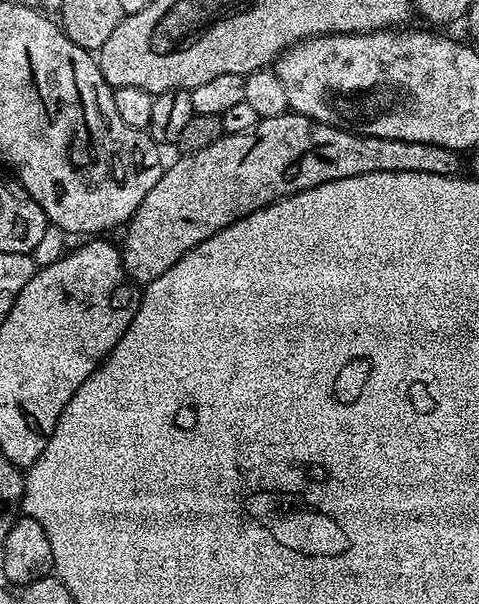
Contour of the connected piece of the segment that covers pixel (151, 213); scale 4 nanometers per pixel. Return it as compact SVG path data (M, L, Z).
M289 113L260 119L256 127L237 135L223 134L207 149L181 154L179 158L177 163L165 166L158 185L142 197L142 205L138 205L123 232L124 272L133 284L146 285L162 277L170 265L202 241L214 237L214 233L226 229L226 225L299 191L362 173L459 176L462 155L446 149L446 145L356 135L305 115Z

